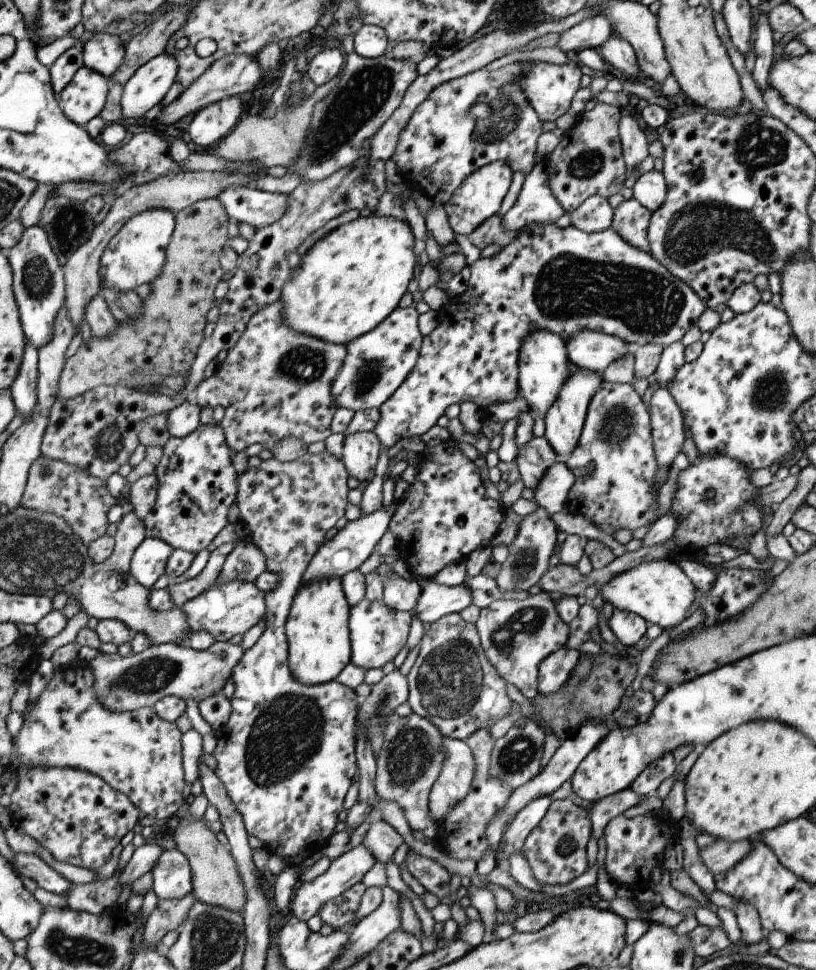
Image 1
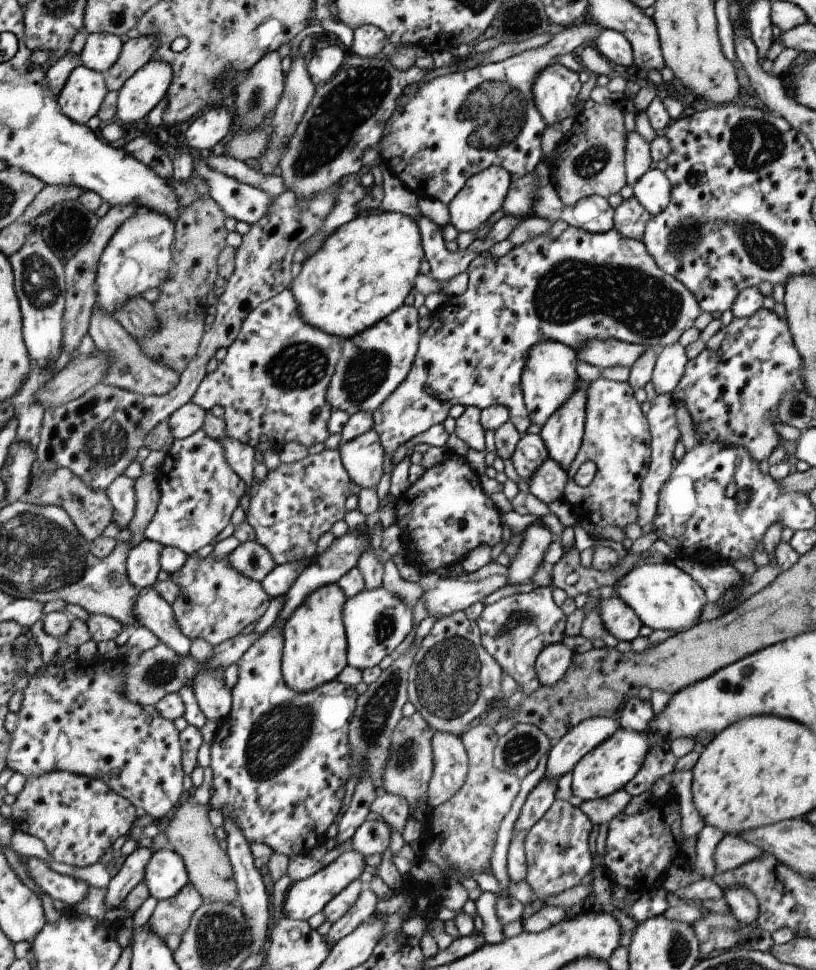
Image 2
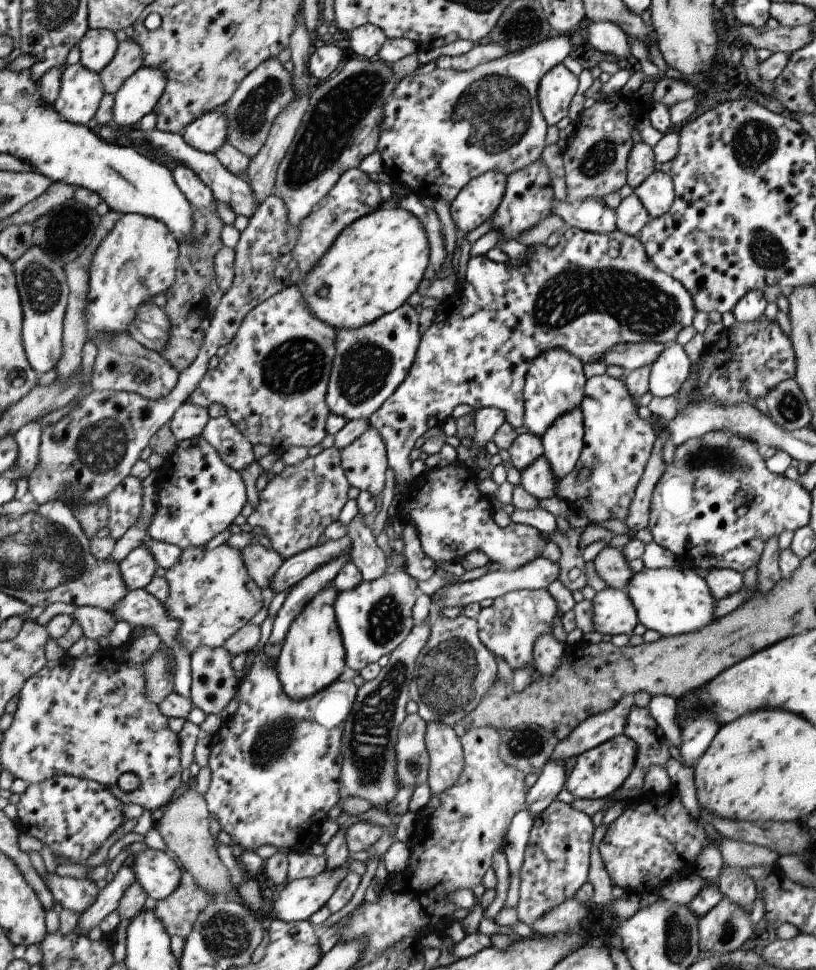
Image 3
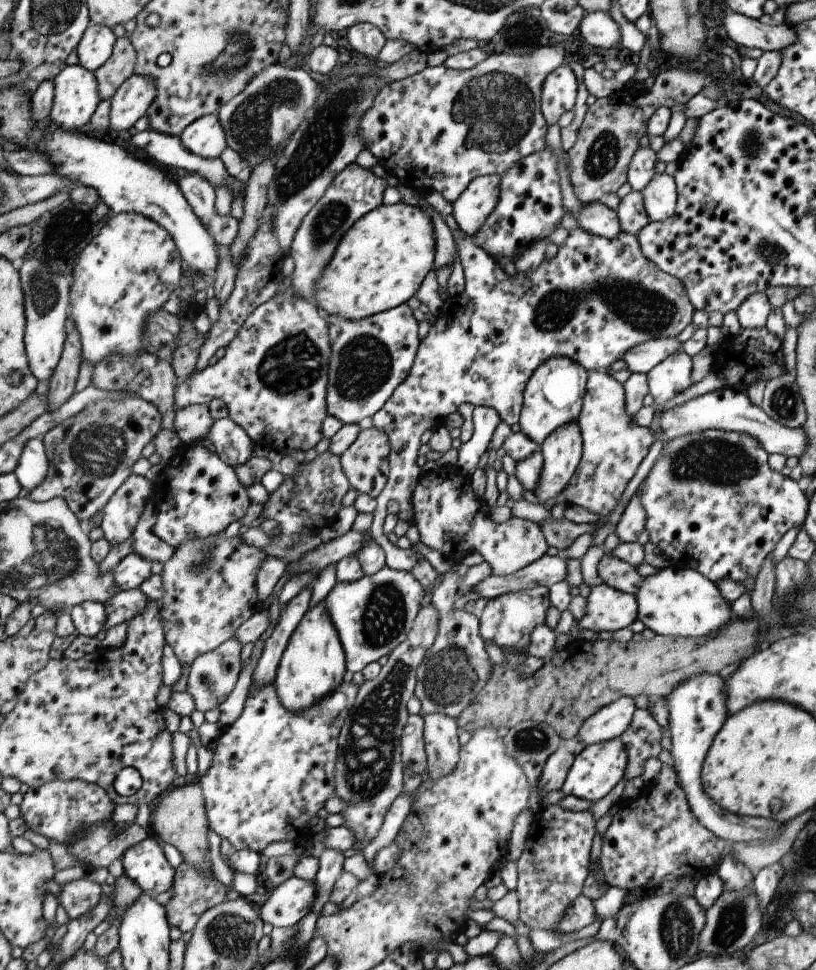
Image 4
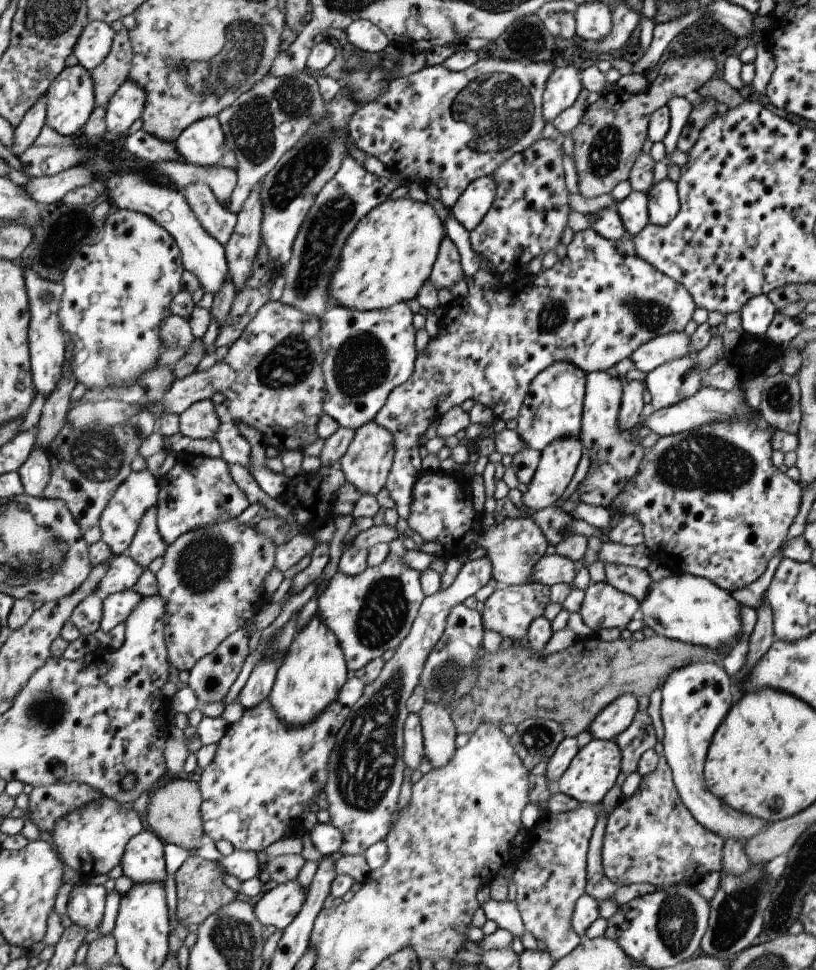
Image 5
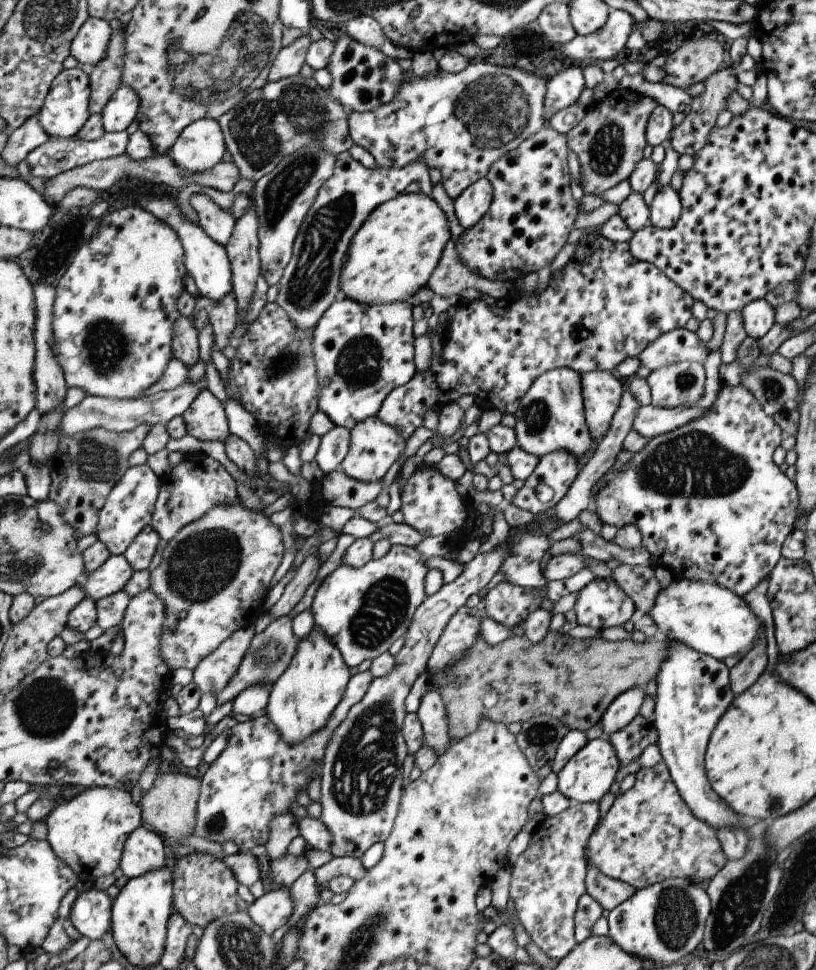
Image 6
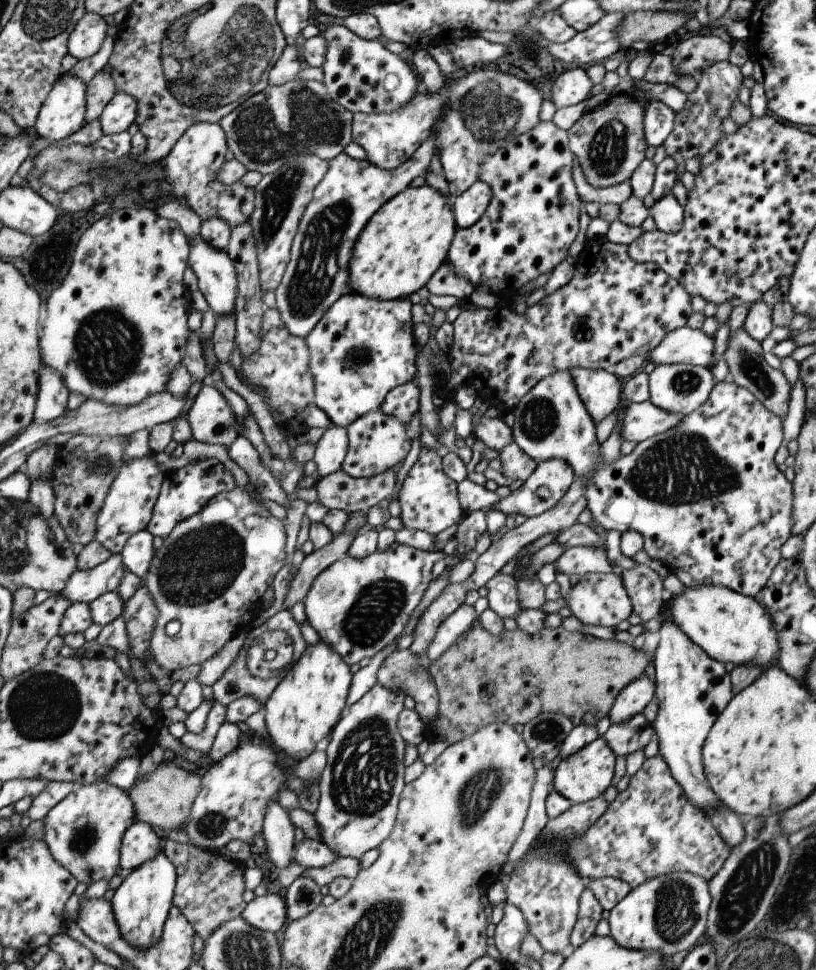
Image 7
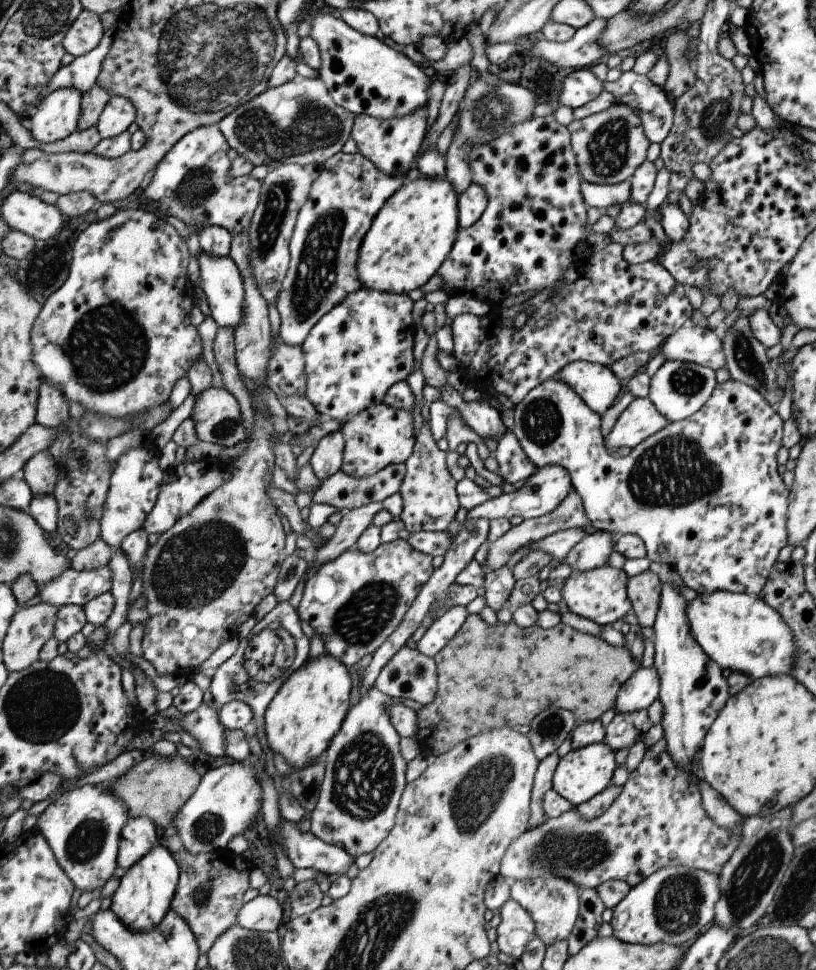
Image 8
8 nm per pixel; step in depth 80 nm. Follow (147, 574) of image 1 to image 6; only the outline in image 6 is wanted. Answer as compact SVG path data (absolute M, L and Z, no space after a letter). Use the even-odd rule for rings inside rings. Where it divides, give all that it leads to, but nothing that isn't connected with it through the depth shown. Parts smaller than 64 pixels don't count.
M110 554L99 568L83 574L78 584L84 588L86 597L96 601L121 591L133 573L123 555Z

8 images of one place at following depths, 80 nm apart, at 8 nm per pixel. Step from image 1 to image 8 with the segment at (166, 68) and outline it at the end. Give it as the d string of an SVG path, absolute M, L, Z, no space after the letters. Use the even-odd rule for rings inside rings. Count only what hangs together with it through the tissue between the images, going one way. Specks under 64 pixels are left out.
M112 96L99 114L95 128L100 139L107 139L126 131L134 122L134 108L123 96Z

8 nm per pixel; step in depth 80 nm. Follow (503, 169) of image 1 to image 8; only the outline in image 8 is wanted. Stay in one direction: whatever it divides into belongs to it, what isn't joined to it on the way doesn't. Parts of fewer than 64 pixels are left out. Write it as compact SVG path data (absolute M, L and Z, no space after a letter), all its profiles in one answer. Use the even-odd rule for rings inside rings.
M470 184L457 198L458 229L467 229L481 217L487 196L481 186Z

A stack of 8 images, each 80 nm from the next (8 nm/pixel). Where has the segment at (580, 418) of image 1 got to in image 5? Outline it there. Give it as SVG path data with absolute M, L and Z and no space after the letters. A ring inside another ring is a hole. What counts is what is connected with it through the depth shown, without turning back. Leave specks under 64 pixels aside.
M574 436L555 438L554 441L544 446L539 453L539 462L533 473L533 478L526 485L527 491L525 494L521 494L523 504L534 512L553 505L559 496L563 494L563 490L567 488L567 484L569 484L569 480L571 480L571 476L575 472L575 466L578 464L582 452L582 444Z

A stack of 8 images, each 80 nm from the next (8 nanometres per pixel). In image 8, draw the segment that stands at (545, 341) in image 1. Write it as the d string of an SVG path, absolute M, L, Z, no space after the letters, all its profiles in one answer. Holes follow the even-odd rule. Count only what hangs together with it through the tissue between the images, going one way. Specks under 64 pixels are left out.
M555 377L549 378L547 381L535 386L512 410L513 426L511 432L517 438L519 446L521 446L529 462L535 468L561 466L563 470L567 470L570 485L581 500L585 517L596 531L606 531L617 535L628 533L639 537L646 548L646 558L650 562L661 562L661 564L669 565L675 570L684 586L693 590L697 596L713 594L717 590L731 593L746 593L752 596L759 595L767 581L771 568L776 566L777 554L785 547L785 536L787 536L787 532L785 532L785 516L787 515L788 491L782 482L782 478L778 476L778 465L776 462L777 450L782 446L782 424L775 407L767 404L757 390L753 390L751 386L732 379L722 384L716 384L713 392L711 392L711 395L707 398L705 404L701 406L700 410L681 421L667 424L659 432L655 432L655 434L651 434L651 436L639 442L631 449L630 454L623 458L611 456L603 446L599 414L593 413L587 408L569 386L565 386L563 382L555 380Z

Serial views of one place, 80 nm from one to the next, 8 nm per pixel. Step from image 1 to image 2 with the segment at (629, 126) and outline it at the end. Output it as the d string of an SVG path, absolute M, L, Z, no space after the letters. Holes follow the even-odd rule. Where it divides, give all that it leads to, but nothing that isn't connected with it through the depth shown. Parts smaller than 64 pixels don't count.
M635 130L627 132L624 146L626 183L633 185L645 171L649 170L648 166L651 161L648 142L644 141Z

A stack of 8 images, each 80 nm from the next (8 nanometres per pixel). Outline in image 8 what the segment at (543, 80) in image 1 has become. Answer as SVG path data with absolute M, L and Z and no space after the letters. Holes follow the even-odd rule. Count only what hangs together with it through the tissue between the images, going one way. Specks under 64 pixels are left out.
M575 70L563 78L559 92L559 106L575 109L585 106L603 92L603 82L588 70Z

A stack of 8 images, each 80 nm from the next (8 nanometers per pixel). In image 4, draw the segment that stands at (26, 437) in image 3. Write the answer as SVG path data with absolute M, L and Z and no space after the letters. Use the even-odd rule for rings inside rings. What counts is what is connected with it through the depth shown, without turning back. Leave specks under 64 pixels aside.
M32 438L23 449L18 467L14 470L19 482L32 490L47 476L50 460L43 438Z

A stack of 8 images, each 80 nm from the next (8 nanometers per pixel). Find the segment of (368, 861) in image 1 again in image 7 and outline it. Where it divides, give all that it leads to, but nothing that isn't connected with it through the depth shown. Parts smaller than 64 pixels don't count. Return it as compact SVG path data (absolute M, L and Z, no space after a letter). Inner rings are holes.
M281 893L254 897L240 917L259 930L279 935L286 922L285 899Z

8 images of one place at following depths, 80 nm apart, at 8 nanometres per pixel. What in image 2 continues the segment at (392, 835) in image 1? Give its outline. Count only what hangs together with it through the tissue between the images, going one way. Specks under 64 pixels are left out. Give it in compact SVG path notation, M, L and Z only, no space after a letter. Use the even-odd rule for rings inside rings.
M366 820L352 834L351 850L356 853L380 854L387 848L391 831L390 826L380 820Z

